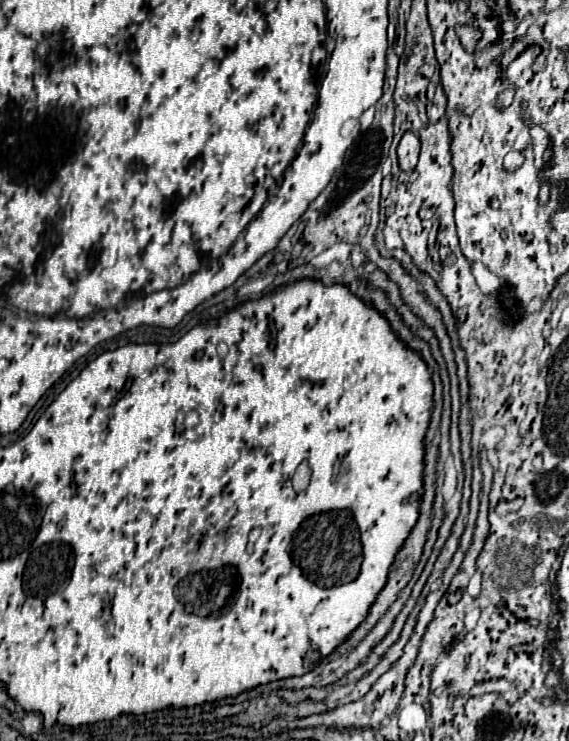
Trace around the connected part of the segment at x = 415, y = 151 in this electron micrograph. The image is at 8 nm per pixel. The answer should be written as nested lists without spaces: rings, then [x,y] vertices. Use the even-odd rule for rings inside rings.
[[[405,132],[405,136],[399,142],[399,148],[397,148],[401,170],[409,172],[409,170],[413,170],[417,166],[419,150],[421,150],[421,142],[419,142],[417,132]]]

